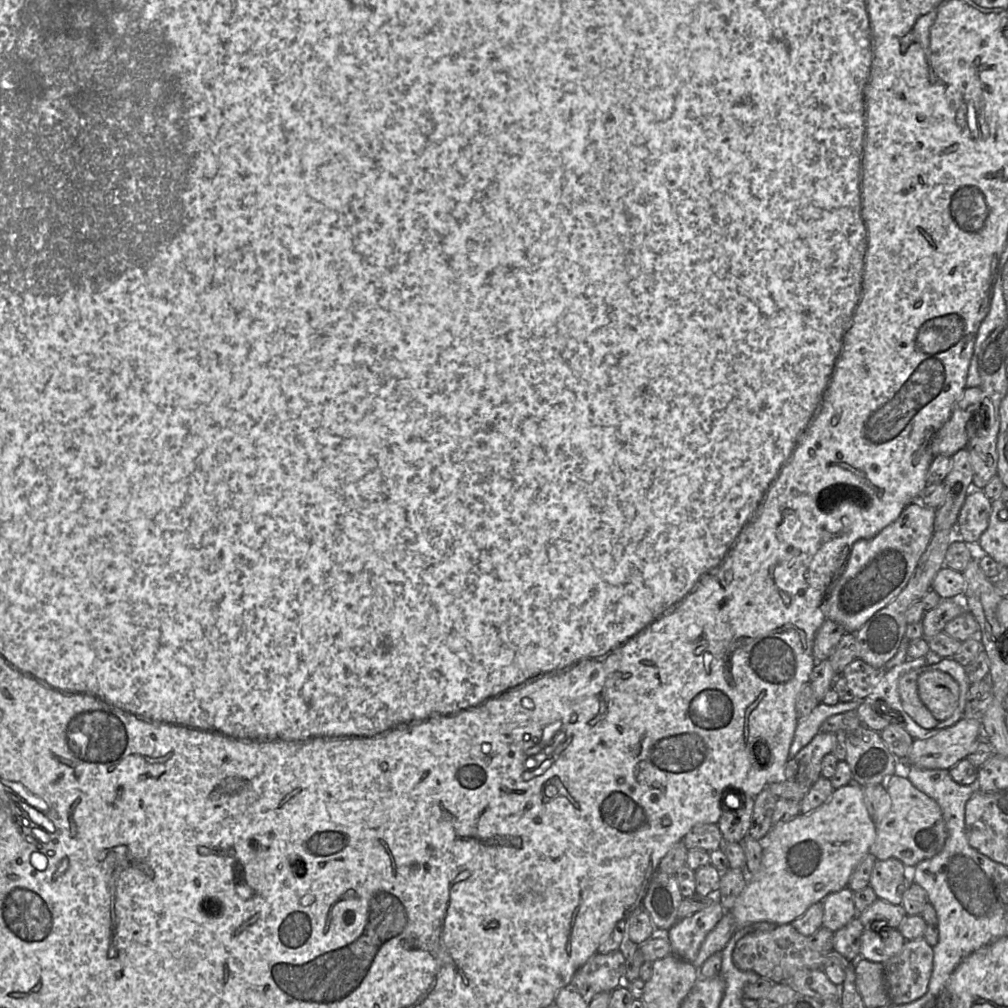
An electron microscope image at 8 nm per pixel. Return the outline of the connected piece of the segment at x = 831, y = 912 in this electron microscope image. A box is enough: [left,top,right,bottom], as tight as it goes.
[822,887,857,933]

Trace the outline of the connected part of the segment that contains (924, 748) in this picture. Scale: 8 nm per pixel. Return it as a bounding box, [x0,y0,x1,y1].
[904,717,982,769]

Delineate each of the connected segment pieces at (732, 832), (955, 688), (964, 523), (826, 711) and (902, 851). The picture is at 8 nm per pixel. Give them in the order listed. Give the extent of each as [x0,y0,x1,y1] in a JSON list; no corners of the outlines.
[[717,790,754,843],[917,670,959,721],[958,490,992,547],[789,700,860,759],[870,774,948,867]]

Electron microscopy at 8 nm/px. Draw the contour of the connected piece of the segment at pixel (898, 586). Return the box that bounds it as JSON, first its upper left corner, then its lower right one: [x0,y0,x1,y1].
[824,502,936,632]

